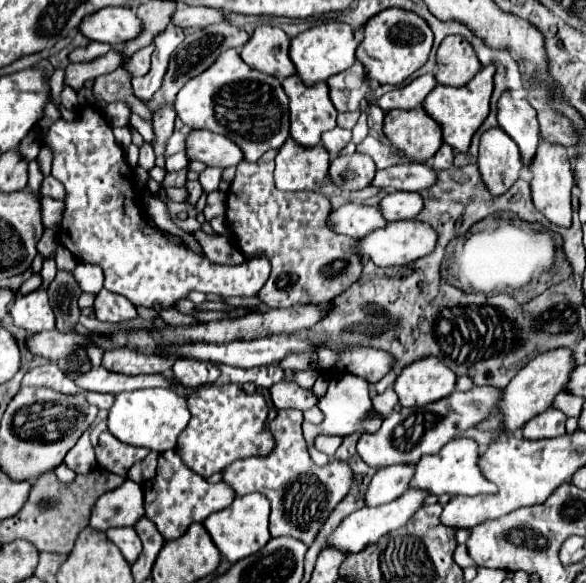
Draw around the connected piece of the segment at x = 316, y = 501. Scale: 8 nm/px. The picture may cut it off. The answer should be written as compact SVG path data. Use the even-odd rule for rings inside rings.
M295 409L279 411L277 419L271 421L271 433L277 443L275 451L269 457L247 457L247 459L239 459L239 461L231 463L229 467L225 467L223 481L229 483L237 491L237 495L247 495L247 493L257 491L257 493L263 493L271 501L271 535L273 537L291 535L291 537L303 541L305 545L311 545L319 527L325 523L327 515L349 493L349 489L353 485L353 473L347 463L337 461L337 459L331 459L325 467L317 467L309 457L305 437L301 431L301 423L303 423L301 411L295 411Z

